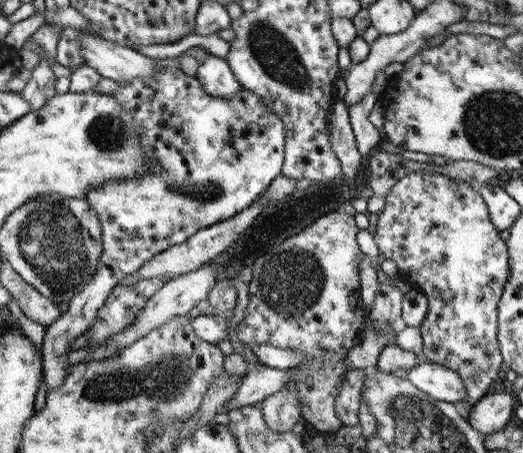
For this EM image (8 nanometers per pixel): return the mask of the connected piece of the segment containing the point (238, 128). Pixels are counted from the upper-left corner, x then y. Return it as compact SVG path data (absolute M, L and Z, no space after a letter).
M169 66L156 70L151 76L140 76L129 82L114 81L118 88L111 94L111 98L135 120L135 132L142 138L145 171L142 176L134 178L108 180L106 184L100 184L86 194L84 200L95 210L99 220L103 252L97 258L96 271L91 280L68 300L67 310L55 322L44 327L40 360L47 391L62 385L69 366L69 346L93 324L99 308L114 285L162 250L182 243L195 232L229 219L247 208L264 192L269 182L281 173L284 163L286 137L283 123L267 109L267 103L263 103L247 88L239 86L239 93L231 99L211 97L205 94L195 76Z

